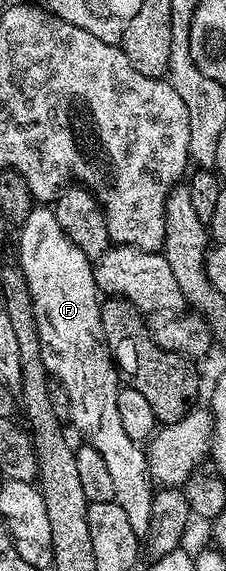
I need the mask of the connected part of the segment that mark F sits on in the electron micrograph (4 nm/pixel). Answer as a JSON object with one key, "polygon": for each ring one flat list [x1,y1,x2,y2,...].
{"polygon":[[35,207,27,215,24,222,19,225,21,238,17,245,21,248,21,261,19,267,27,279,27,287,33,304,35,323,39,331,39,343,41,344,41,358,45,368,54,378,61,380,60,388,70,396,71,425,74,425,82,433,84,440,107,462,107,468,111,474,111,480,115,487,113,500,127,511,127,520,135,531,137,538,141,539,149,532,151,523,151,503,155,486,149,476,149,458,146,450,138,442,123,431,123,423,119,420,119,403,117,402,117,390,119,388,119,370,113,363,113,354,109,352,109,345,105,342,103,327,101,326,101,301,97,280,93,274,94,262,59,227,59,219,55,219,52,208]]}

